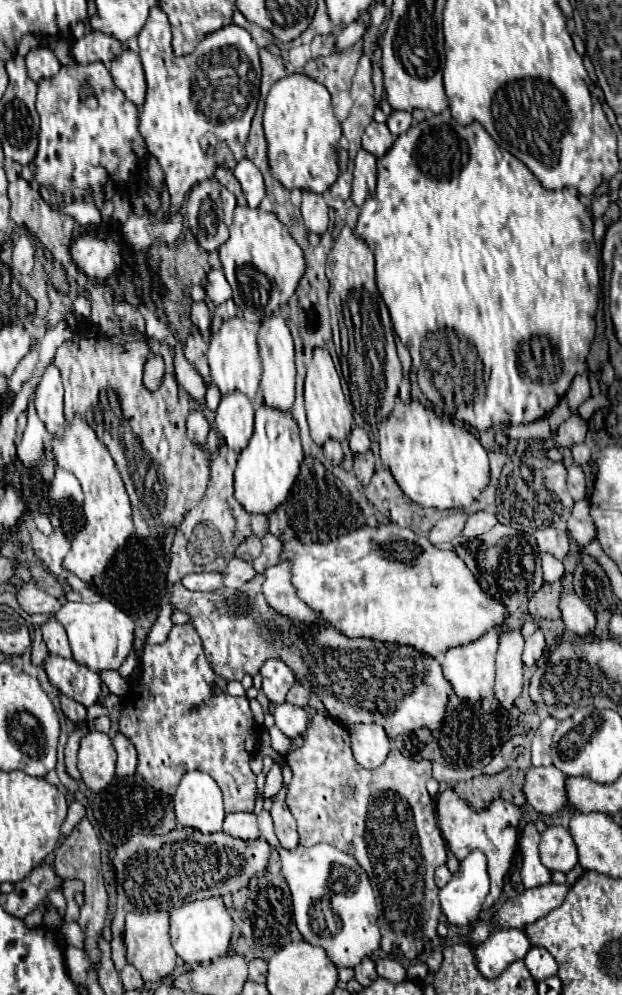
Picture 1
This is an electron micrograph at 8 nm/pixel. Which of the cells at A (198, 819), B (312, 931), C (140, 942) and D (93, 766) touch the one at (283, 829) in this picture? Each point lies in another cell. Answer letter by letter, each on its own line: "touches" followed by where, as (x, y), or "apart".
A: apart
B: touches (287, 849)
C: apart
D: apart

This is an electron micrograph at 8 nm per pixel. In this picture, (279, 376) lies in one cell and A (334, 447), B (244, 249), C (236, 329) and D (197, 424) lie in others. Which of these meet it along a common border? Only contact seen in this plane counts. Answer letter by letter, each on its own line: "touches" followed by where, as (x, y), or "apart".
A: apart
B: touches (268, 316)
C: touches (260, 359)
D: apart

